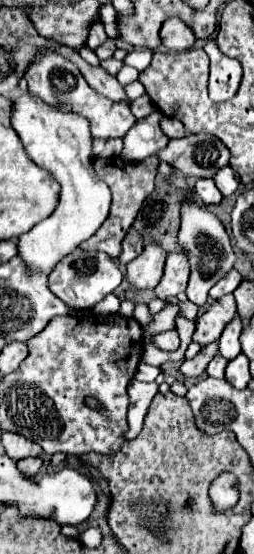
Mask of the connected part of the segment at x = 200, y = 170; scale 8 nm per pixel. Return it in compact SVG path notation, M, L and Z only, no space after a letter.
M209 133L171 139L165 149L157 151L157 157L195 179L215 177L221 167L229 165L229 149Z

